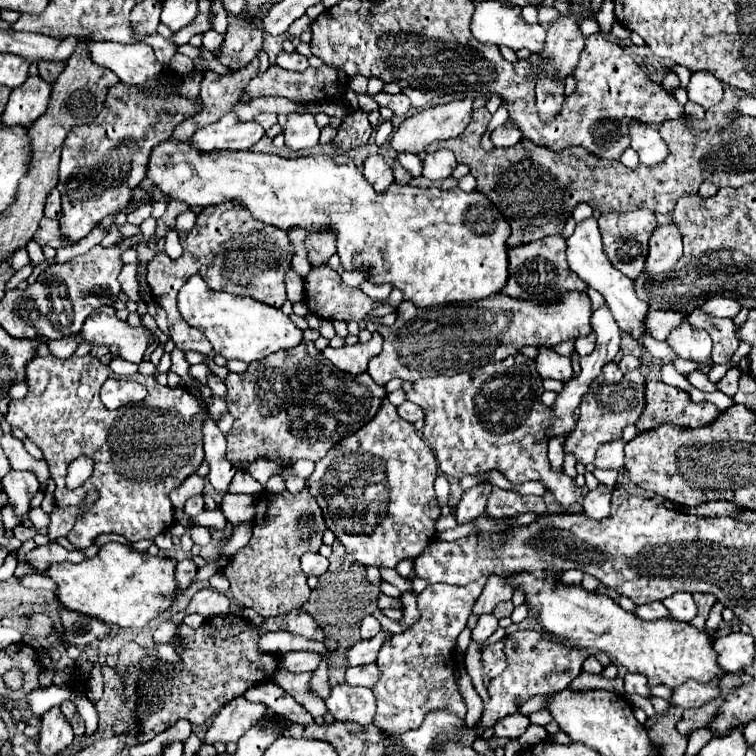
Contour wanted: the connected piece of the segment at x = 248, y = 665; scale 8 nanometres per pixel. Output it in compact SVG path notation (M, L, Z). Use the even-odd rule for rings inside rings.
M302 607L276 617L268 617L262 627L252 627L240 615L210 617L198 629L190 629L182 623L176 629L176 639L172 641L180 657L178 663L160 661L156 667L140 671L136 689L138 701L134 713L134 719L138 723L136 743L148 743L156 733L166 731L178 719L188 719L190 723L206 723L220 707L224 707L224 703L232 701L236 695L244 695L248 687L272 681L274 673L278 671L278 655L264 653L258 647L258 639L262 633L278 629L302 635L306 639L324 641L322 629Z

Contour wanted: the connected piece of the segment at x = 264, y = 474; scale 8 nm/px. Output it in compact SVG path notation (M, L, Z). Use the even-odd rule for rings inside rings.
M256 459L246 471L248 471L256 481L260 481L262 485L266 485L266 481L268 481L272 475L280 473L282 467L276 465L274 461L268 461L268 459Z

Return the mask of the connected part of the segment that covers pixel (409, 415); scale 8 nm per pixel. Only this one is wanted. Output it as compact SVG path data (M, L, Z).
M404 401L404 403L398 407L398 413L400 413L402 419L406 419L406 421L410 421L410 423L416 423L416 421L424 419L424 417L422 417L424 413L420 411L420 407L416 407L414 403L408 403L408 401Z

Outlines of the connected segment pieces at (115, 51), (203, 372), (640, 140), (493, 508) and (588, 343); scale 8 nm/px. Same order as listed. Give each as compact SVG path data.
M88 41L84 45L88 49L90 59L96 65L114 71L120 77L120 81L128 85L142 85L162 71L162 65L158 63L154 49L146 43L122 45Z
M205 363L191 365L189 368L190 376L205 384L207 382L208 373L210 373L210 369L207 367Z
M632 123L632 143L630 147L638 153L640 163L654 167L660 165L668 157L668 147L660 133L654 127L644 127L640 123Z
M492 485L492 491L488 495L486 503L486 513L490 519L502 519L502 517L512 517L518 513L544 513L546 505L540 497L534 495L520 495L510 489L500 489Z
M596 333L576 339L576 353L578 353L580 357L584 357L584 355L590 355L590 353L592 353L592 347L594 347L594 343L596 343Z

